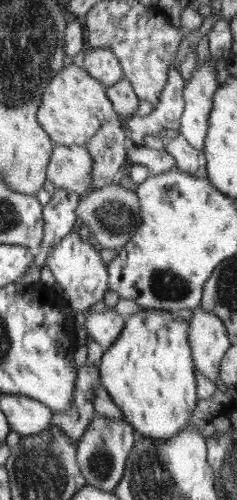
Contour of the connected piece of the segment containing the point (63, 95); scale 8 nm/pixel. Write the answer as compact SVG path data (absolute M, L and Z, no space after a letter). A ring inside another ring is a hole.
M75 64L62 68L50 80L41 95L37 120L56 146L85 146L103 123L118 121L119 117L105 90L101 81L94 79L83 67Z

